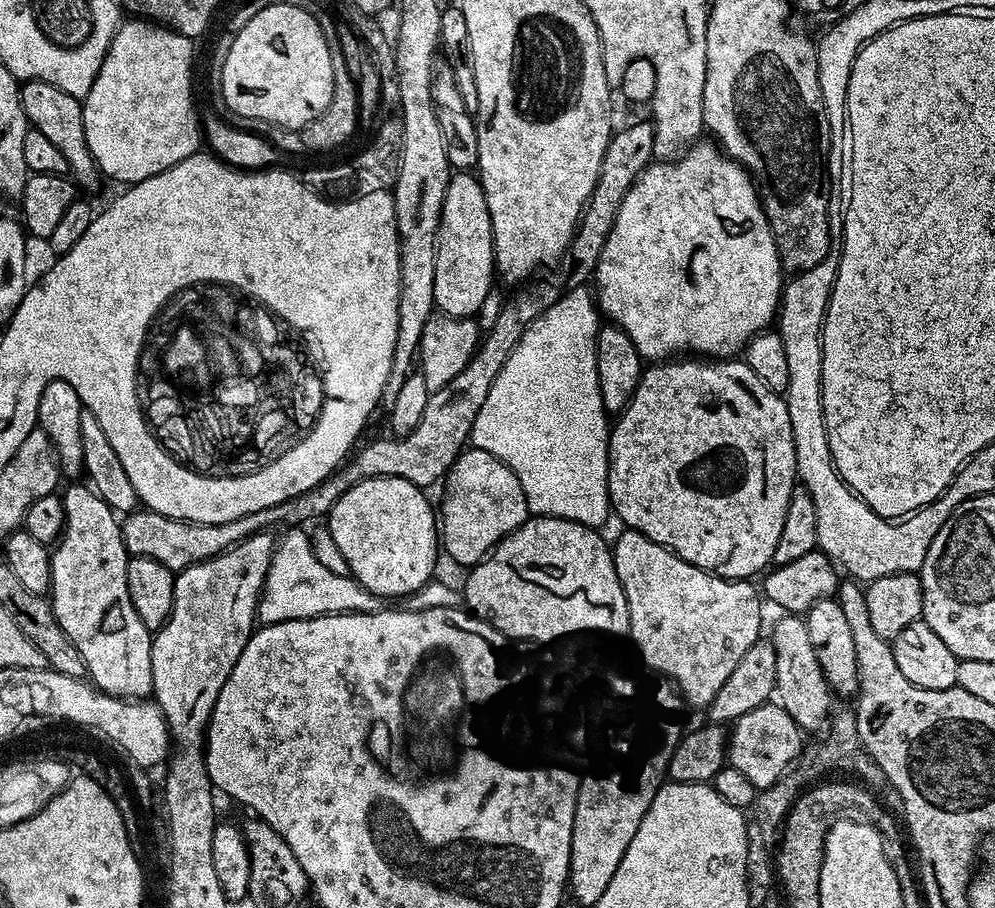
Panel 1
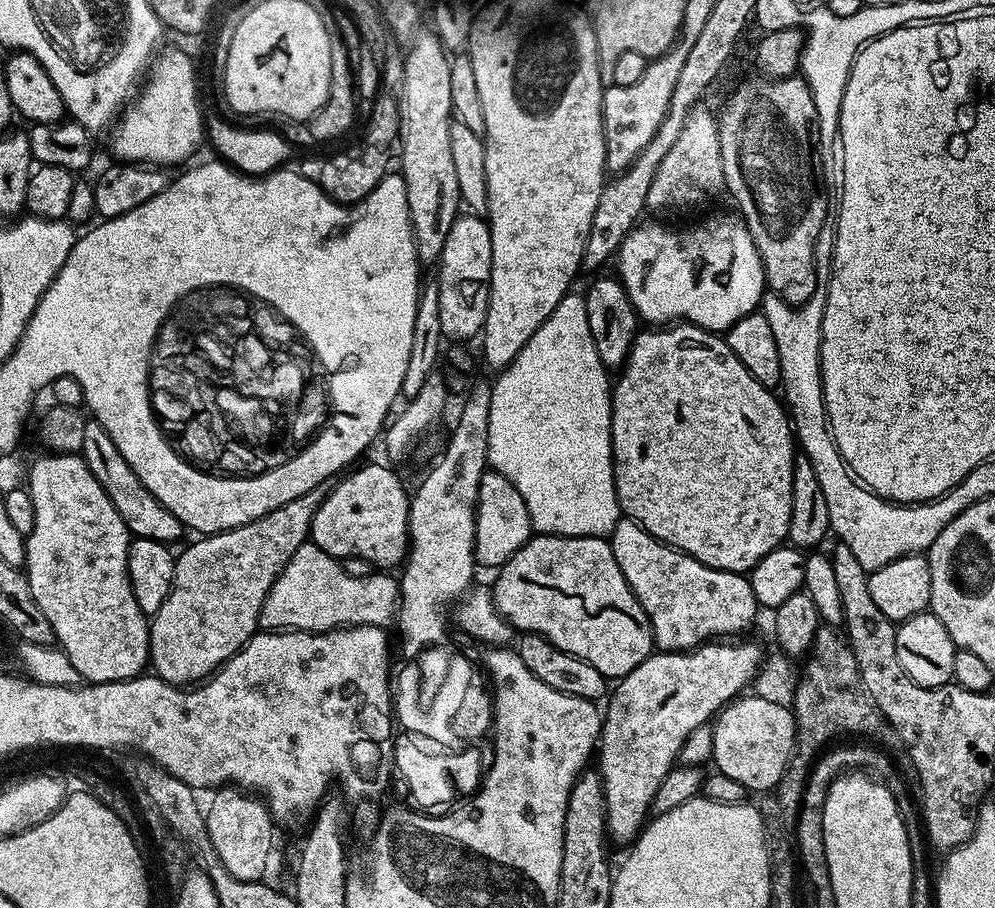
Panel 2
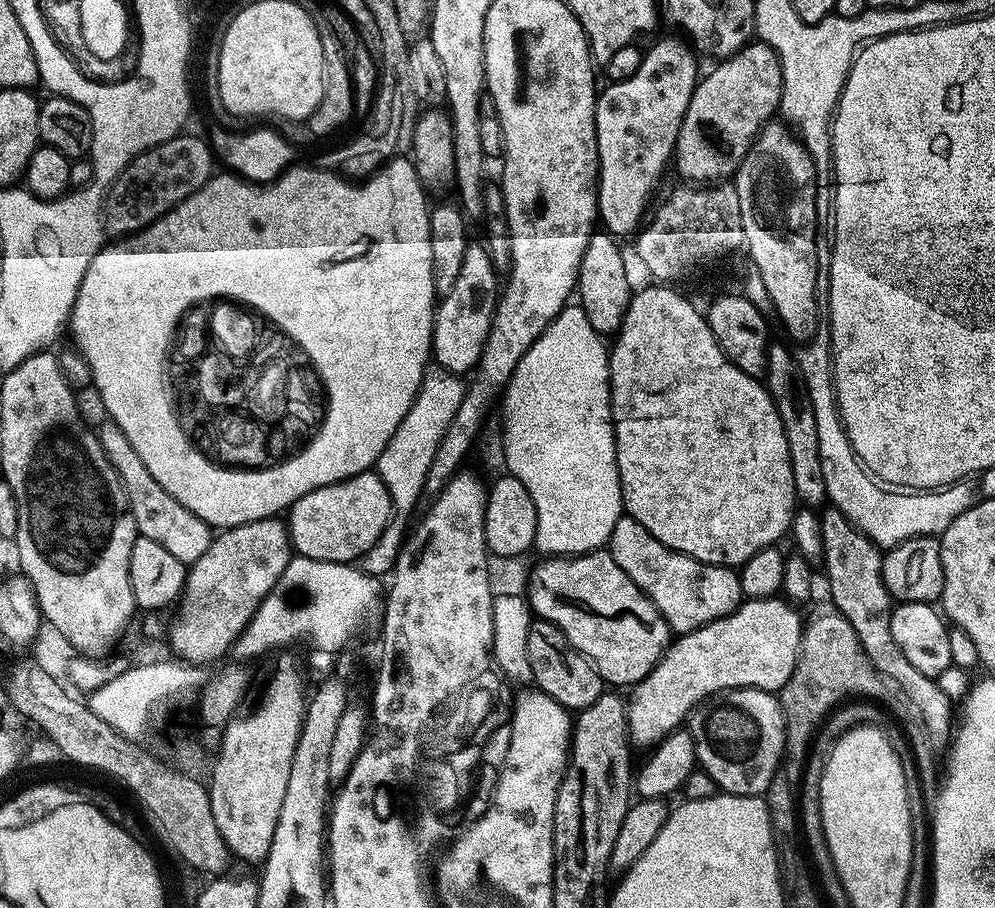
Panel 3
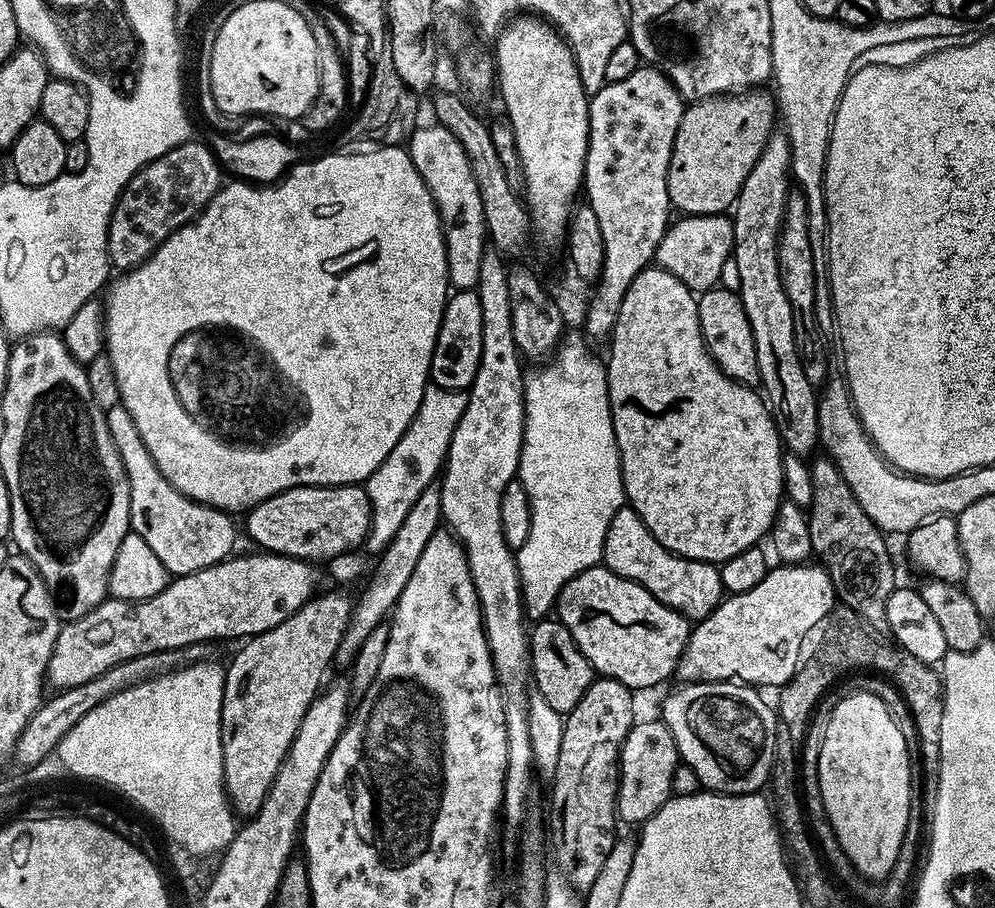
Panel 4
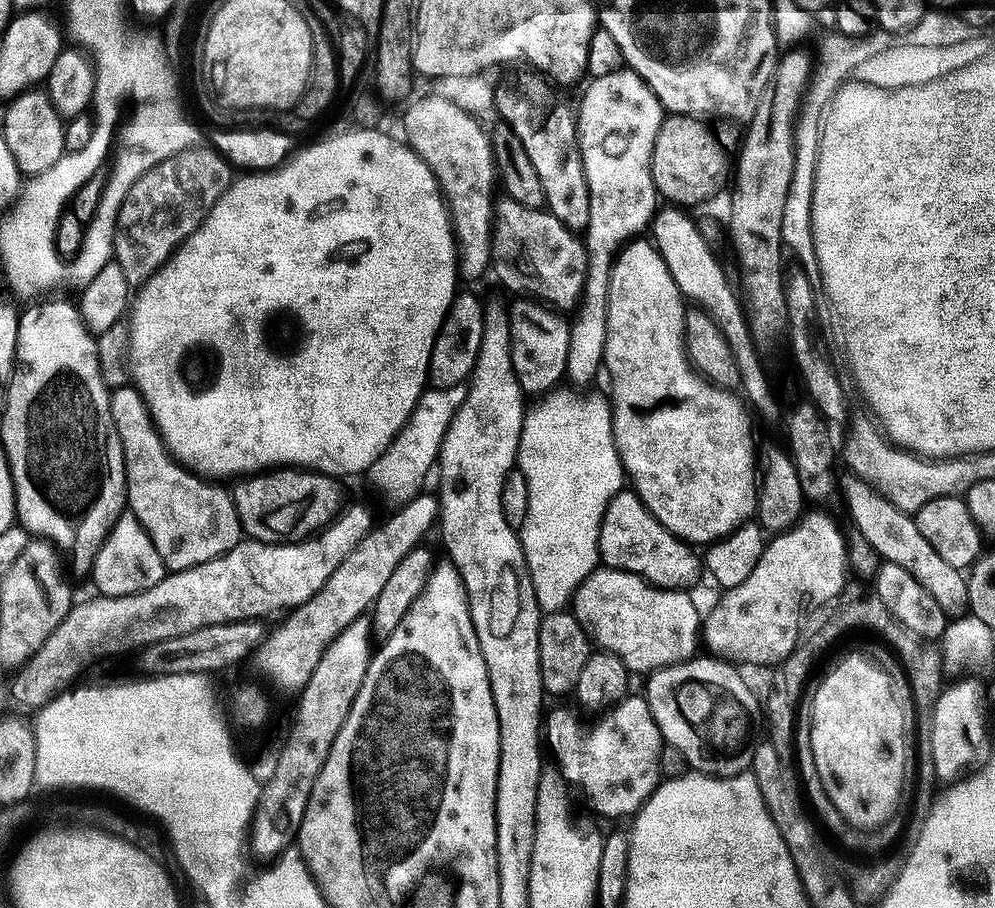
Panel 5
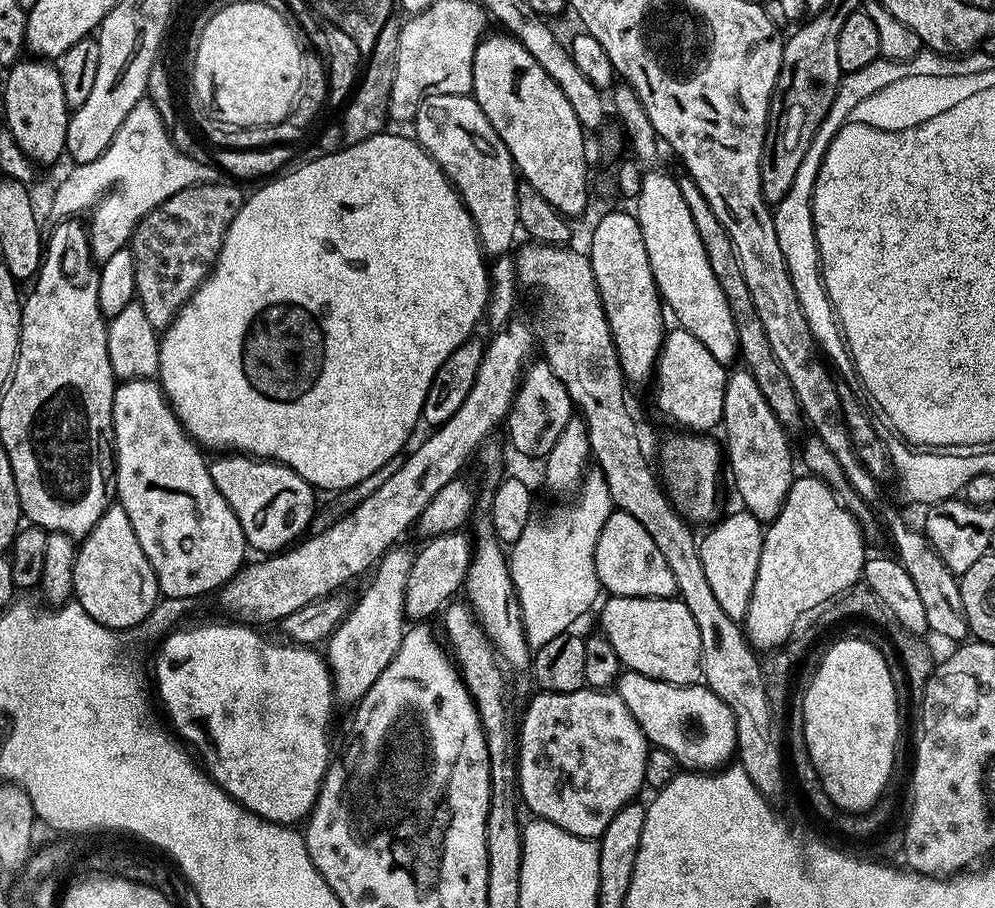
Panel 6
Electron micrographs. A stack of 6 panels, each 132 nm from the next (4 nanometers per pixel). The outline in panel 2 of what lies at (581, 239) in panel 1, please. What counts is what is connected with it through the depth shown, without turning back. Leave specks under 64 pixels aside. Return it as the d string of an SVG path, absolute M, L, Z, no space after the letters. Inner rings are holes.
M666 110L666 118L662 118L662 124L655 131L654 138L650 138L650 142L646 142L646 146L637 154L635 162L625 172L613 175L605 183L602 194L598 198L598 206L594 210L592 225L588 231L588 245L584 247L582 264L585 269L602 267L607 260L611 261L616 253L620 251L620 243L624 241L626 234L631 232L637 222L643 217L640 215L646 212L648 195L650 194L650 182L654 180L654 174L657 173L658 165L662 162L662 158L666 158L666 150L670 150L674 146L674 141L678 138L678 133L681 130L682 123L680 123L680 120L676 119L676 116L672 116L672 112Z

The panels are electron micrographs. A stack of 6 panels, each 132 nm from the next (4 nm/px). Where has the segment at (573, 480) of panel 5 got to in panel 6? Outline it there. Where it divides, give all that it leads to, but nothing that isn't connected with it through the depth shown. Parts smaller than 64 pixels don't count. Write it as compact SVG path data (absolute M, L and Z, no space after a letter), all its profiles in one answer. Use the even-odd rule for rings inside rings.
M589 471L578 489L579 496L577 504L564 504L541 520L533 518L506 556L524 619L524 637L532 650L569 631L575 620L591 610L596 595L602 592L596 577L596 547L602 526L606 526L606 518L614 511L602 473Z

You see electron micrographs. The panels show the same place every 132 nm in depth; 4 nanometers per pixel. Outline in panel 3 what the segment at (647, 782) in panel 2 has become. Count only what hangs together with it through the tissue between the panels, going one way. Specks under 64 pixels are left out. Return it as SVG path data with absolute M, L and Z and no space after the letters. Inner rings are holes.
M748 598L727 616L719 616L709 624L701 624L685 631L681 640L673 639L654 667L636 684L631 685L629 692L632 693L627 693L627 735L631 743L654 743L667 732L674 731L680 723L681 727L689 713L701 702L713 694L726 692L729 688L760 688L763 692L771 693L783 688L796 665L802 635L802 619L791 607L795 608L784 598Z

